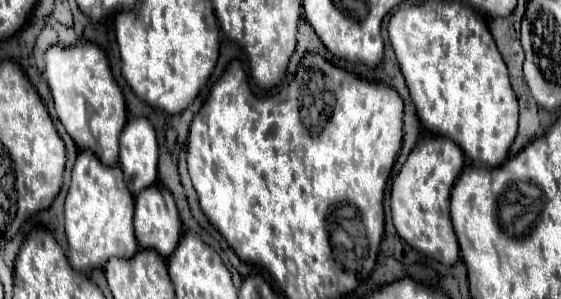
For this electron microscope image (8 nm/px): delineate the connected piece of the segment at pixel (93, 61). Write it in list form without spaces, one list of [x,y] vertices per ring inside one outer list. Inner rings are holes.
[[[92,42],[70,48],[50,46],[46,52],[44,78],[54,98],[58,118],[76,146],[96,152],[102,164],[116,164],[118,138],[126,124],[126,104],[122,90],[110,72],[106,54]]]

